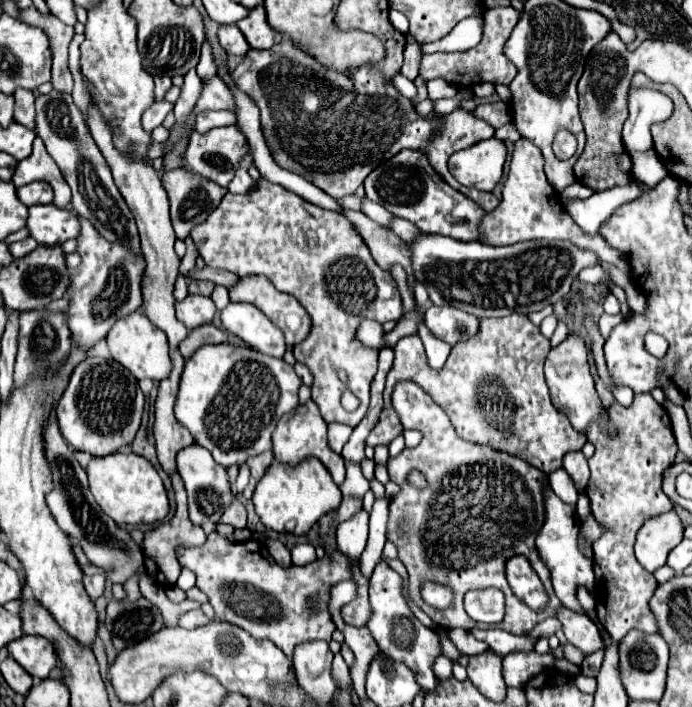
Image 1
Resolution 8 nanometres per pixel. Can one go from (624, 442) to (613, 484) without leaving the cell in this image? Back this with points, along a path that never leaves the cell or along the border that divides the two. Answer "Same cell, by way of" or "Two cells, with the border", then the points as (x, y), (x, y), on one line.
Same cell, by way of (624, 464)

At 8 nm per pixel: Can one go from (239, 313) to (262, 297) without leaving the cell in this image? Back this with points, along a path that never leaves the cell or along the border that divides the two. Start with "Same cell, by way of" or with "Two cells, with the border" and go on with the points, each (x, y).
Two cells, with the border (231, 301), (248, 303), (261, 310), (282, 330), (287, 346)

